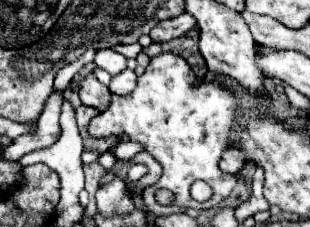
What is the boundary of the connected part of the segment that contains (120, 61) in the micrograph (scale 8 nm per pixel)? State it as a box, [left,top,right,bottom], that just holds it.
[94,50,126,76]

